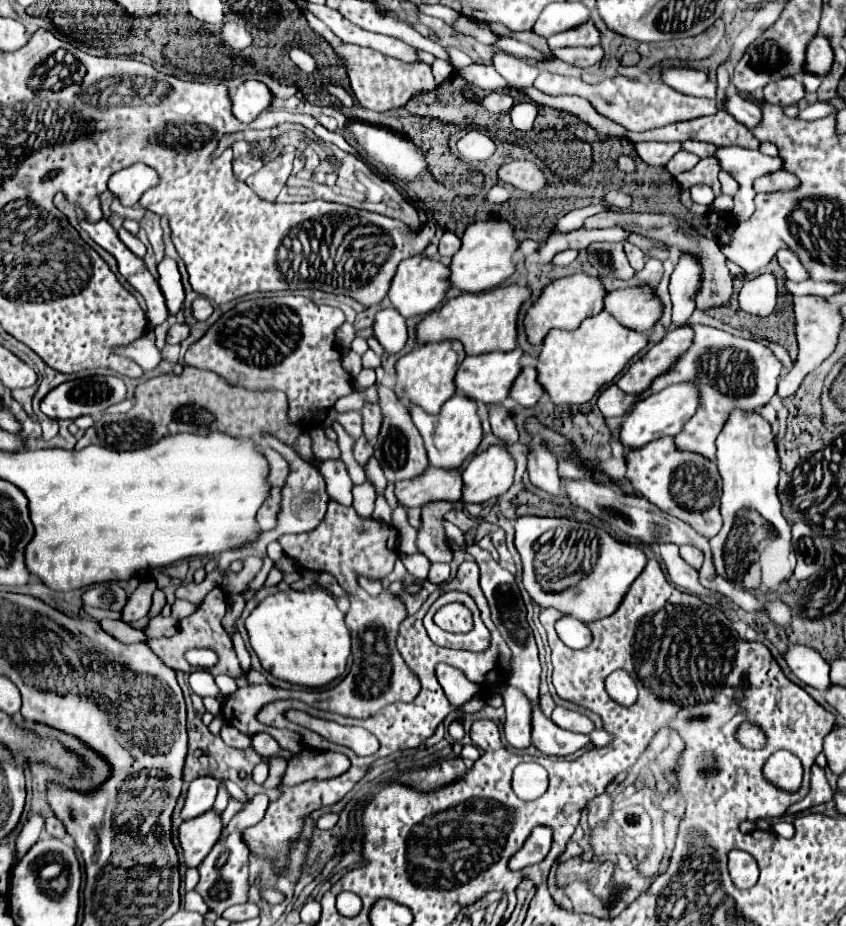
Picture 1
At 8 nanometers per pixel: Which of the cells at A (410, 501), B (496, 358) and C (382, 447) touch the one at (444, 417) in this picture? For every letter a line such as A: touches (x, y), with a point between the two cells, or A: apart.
A: touches (442, 468)
B: touches (468, 397)
C: touches (420, 435)

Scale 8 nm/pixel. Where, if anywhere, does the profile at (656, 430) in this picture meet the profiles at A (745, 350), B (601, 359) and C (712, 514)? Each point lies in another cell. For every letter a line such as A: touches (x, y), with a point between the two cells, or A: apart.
A: touches (666, 387)
B: apart
C: touches (650, 442)

